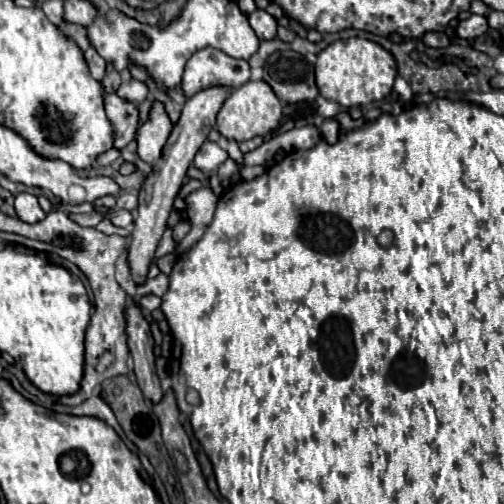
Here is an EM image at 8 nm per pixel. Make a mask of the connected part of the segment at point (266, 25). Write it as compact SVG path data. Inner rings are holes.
M256 9L254 13L248 15L248 19L250 19L250 25L256 31L256 35L258 35L260 41L266 41L266 39L274 39L276 37L278 23L276 23L276 19L270 13L266 13L262 9Z

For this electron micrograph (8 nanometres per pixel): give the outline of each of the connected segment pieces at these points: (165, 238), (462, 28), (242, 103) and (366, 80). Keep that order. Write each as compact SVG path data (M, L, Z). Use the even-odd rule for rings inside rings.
M166 229L164 235L162 235L162 239L160 239L160 243L158 243L158 249L156 249L156 257L154 257L154 261L158 261L160 257L164 257L164 255L168 255L168 253L174 253L174 247L176 247L176 243L172 241L172 231Z
M472 15L470 19L462 21L456 29L458 37L462 37L462 39L474 39L474 37L486 33L486 31L488 31L488 21L482 15Z
M248 81L240 89L230 93L230 97L224 101L224 105L218 113L216 127L222 137L242 143L256 135L264 137L264 135L276 131L280 125L280 119L282 119L282 105L280 105L280 99L274 95L272 87L264 81Z
M360 37L334 41L318 55L316 61L316 85L320 95L328 101L336 101L346 109L362 107L372 101L388 97L394 79L396 79L396 61L392 53L382 49L378 43Z

